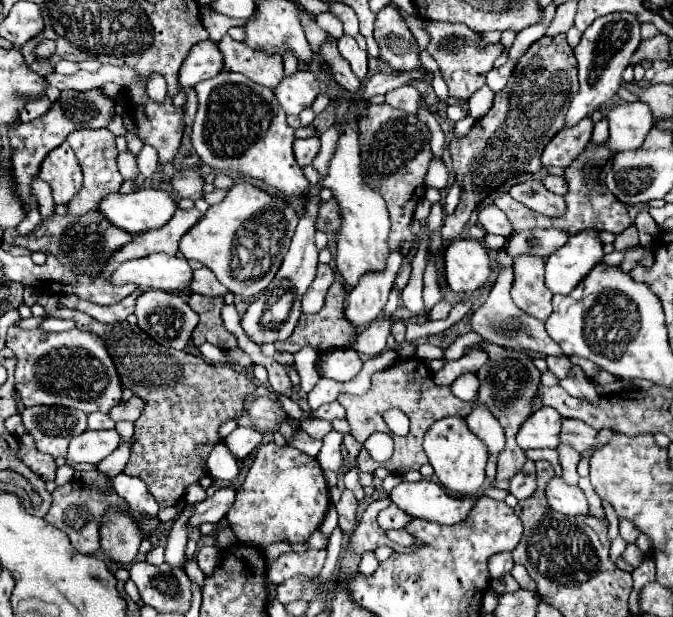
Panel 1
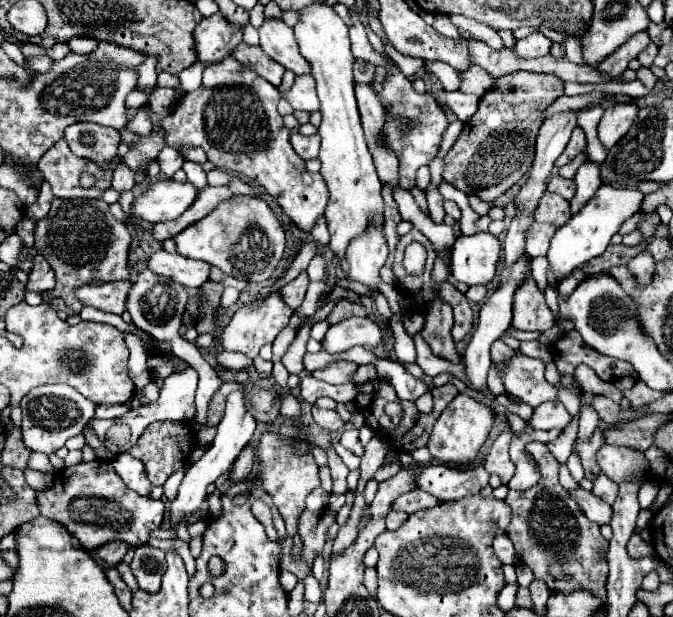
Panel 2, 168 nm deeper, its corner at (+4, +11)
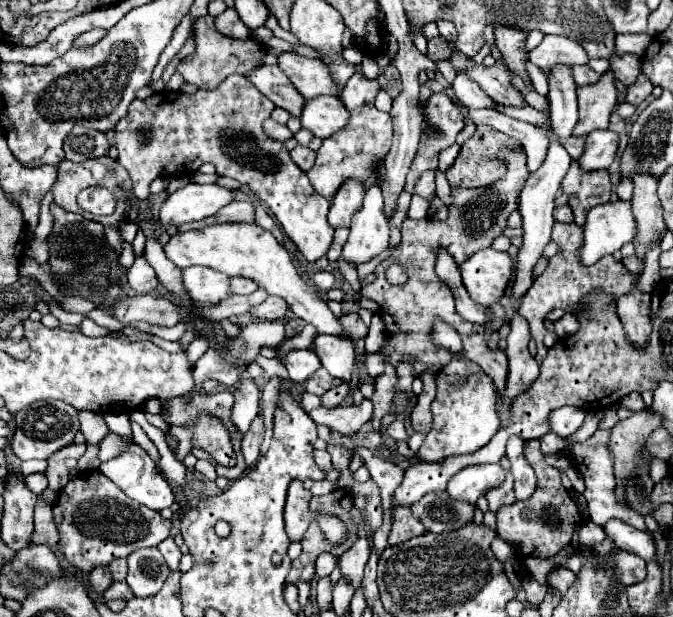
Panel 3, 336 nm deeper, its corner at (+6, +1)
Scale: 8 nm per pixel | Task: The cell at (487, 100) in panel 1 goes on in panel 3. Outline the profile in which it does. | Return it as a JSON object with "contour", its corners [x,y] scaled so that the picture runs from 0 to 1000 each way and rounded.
{"contour":[[[651,58],[636,66],[634,91],[642,99],[660,97],[669,92],[673,81],[675,70],[661,66],[655,58]]]}

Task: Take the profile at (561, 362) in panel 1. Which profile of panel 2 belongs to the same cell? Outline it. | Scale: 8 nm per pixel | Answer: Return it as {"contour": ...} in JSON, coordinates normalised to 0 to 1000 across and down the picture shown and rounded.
{"contour":[[[859,592],[853,598],[853,614],[859,618],[859,624],[865,627],[868,637],[892,637],[892,640],[900,640],[906,643],[909,650],[921,653],[924,650],[924,637],[921,630],[909,621],[909,618],[895,618],[883,598],[877,598],[874,592]]]}

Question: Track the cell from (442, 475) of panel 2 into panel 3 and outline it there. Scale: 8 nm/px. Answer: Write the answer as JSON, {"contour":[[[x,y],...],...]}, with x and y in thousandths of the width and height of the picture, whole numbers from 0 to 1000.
{"contour":[[[740,750],[701,754],[678,767],[666,783],[666,799],[672,809],[707,815],[710,806],[722,802],[728,793],[743,789],[752,776],[752,763]]]}

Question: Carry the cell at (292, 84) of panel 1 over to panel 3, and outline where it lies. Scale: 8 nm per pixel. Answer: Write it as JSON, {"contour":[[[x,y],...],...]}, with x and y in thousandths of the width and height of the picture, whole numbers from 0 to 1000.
{"contour":[[[470,157],[455,164],[449,180],[449,206],[464,212],[475,225],[493,222],[517,203],[517,177],[505,157]]]}

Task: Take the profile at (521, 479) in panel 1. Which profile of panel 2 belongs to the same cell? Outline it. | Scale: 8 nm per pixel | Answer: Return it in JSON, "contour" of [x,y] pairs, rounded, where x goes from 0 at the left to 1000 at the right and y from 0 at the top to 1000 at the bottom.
{"contour":[[[785,702],[776,705],[764,705],[761,708],[761,721],[758,721],[758,741],[761,750],[767,754],[767,767],[764,773],[755,780],[755,789],[764,796],[782,796],[788,789],[793,789],[799,783],[799,754],[796,747],[788,741],[788,734],[779,728],[779,721],[785,718]]]}

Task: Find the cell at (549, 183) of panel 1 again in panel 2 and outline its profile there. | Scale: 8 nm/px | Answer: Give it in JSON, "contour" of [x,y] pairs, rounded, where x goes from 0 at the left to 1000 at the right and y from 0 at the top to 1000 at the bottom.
{"contour":[[[823,284],[823,287],[817,287],[817,293],[814,293],[814,310],[820,310],[820,313],[829,313],[829,316],[835,316],[838,323],[850,323],[853,319],[853,310],[856,310],[856,300],[853,300],[853,293],[847,293],[847,290],[838,290],[838,287],[832,287],[832,284]]]}

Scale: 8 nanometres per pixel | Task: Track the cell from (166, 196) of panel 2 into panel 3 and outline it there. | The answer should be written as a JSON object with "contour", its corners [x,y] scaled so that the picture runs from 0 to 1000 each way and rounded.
{"contour":[[[282,297],[273,306],[250,316],[250,323],[238,335],[238,358],[244,368],[297,358],[318,348],[345,326],[351,326],[348,306]]]}

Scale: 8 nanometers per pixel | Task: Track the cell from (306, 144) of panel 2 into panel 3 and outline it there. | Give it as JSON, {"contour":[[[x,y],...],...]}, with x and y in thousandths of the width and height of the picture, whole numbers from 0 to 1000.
{"contour":[[[440,235],[434,245],[431,245],[431,254],[434,261],[449,274],[449,277],[461,277],[464,274],[464,264],[470,258],[470,248],[452,235]]]}

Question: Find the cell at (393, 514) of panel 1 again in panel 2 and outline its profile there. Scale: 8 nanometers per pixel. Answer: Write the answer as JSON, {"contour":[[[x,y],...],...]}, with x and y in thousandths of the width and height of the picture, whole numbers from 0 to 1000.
{"contour":[[[621,793],[621,796],[597,799],[597,802],[585,812],[582,825],[585,825],[585,828],[600,828],[600,831],[618,831],[618,828],[624,828],[624,825],[636,825],[636,822],[648,822],[648,818],[654,818],[648,806],[642,806],[642,802],[636,802],[636,799],[627,799],[627,796]]]}

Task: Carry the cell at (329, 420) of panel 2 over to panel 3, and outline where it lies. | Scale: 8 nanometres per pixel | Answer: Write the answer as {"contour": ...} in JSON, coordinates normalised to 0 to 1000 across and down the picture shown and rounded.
{"contour":[[[541,647],[535,656],[520,656],[520,660],[505,656],[493,666],[473,660],[461,669],[461,676],[470,689],[484,689],[484,692],[502,699],[505,705],[523,705],[523,702],[535,699],[544,682],[550,682],[553,653],[547,647]]]}

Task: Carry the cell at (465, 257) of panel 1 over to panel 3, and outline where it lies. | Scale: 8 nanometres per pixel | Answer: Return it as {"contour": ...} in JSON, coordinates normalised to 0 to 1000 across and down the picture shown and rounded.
{"contour":[[[716,404],[684,429],[684,442],[701,488],[728,498],[746,485],[761,452],[764,426],[749,407]]]}

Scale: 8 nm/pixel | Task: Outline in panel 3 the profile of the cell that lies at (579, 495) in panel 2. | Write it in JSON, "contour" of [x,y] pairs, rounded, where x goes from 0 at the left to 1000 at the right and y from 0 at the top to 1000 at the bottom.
{"contour":[[[909,841],[897,851],[897,861],[912,874],[912,880],[933,896],[951,900],[957,909],[975,909],[975,880],[969,864],[948,861],[921,841]]]}

